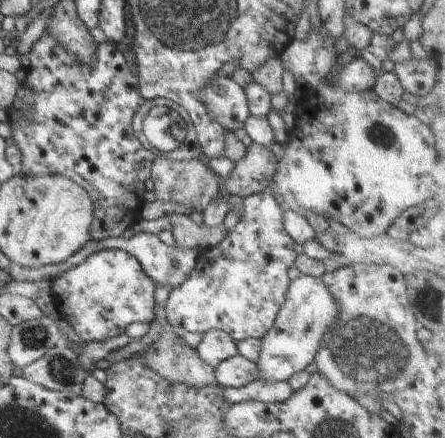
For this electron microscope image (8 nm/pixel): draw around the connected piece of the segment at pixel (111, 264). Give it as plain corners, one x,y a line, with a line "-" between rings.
119,248
93,253
85,261
62,273
52,282
52,295
61,320
67,321
81,341
108,341
110,337
126,334
128,325
135,322
152,323
155,320
156,283
144,272
134,255

